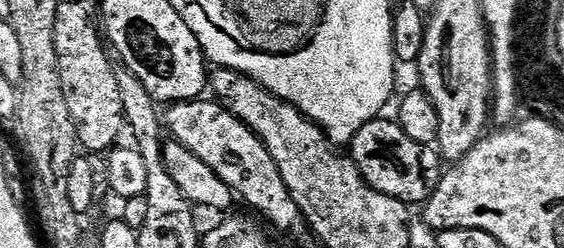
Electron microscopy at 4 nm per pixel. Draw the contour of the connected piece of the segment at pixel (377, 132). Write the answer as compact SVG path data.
M377 118L365 122L354 135L351 135L349 159L362 182L370 189L382 195L398 198L405 203L425 203L430 194L430 184L422 162L425 152L423 145L409 138L397 121L384 119Z

